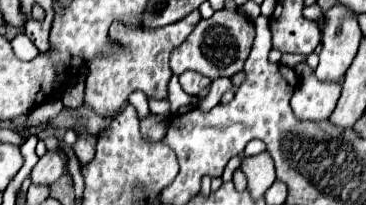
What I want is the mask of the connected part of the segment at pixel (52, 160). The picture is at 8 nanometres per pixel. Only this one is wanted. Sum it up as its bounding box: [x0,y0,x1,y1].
[31,151,67,185]

